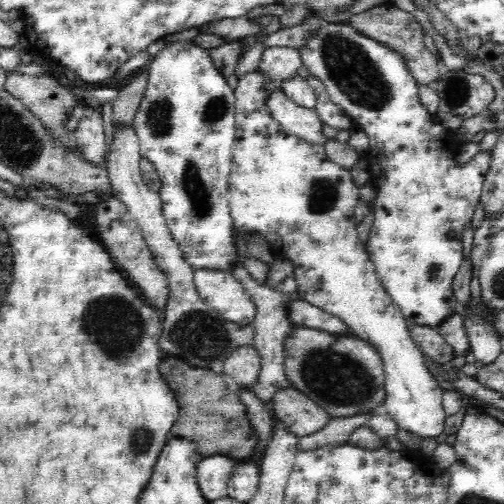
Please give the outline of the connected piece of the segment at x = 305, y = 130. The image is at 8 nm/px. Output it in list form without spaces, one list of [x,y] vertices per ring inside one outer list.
[[[274,83],[270,88],[269,96],[266,96],[266,107],[286,132],[311,144],[321,146],[326,143],[326,138],[320,133],[323,122],[315,109],[302,108],[302,105],[292,102],[284,94],[280,83]]]

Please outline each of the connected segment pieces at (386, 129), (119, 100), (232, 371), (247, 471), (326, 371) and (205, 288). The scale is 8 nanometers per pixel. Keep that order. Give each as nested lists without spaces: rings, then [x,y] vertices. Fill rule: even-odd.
[[[327,21],[320,28],[312,30],[310,36],[308,36],[308,40],[300,48],[296,48],[296,51],[300,55],[301,66],[306,67],[310,75],[322,82],[332,101],[341,107],[343,113],[349,116],[355,125],[360,126],[369,138],[369,149],[365,155],[369,158],[369,171],[372,185],[376,190],[376,198],[373,204],[375,217],[370,229],[369,241],[365,244],[365,247],[368,251],[370,261],[375,266],[376,275],[380,283],[382,283],[382,287],[386,290],[386,293],[388,293],[394,304],[400,308],[399,310],[403,312],[407,323],[436,329],[448,314],[458,312],[456,310],[456,300],[451,289],[455,275],[460,271],[462,264],[465,262],[461,236],[465,226],[471,224],[476,207],[481,204],[481,190],[483,189],[486,175],[490,170],[490,161],[492,160],[490,151],[480,150],[468,162],[457,162],[455,159],[452,159],[450,157],[450,150],[440,150],[440,156],[438,156],[440,140],[436,140],[436,136],[430,136],[430,128],[434,126],[436,116],[428,112],[420,102],[419,85],[415,81],[415,78],[410,75],[406,60],[398,52],[388,48],[385,44],[379,43],[377,40],[369,38],[369,36],[364,36],[361,32],[355,30],[351,24],[330,24]]]
[[[143,68],[130,81],[122,85],[122,90],[113,101],[113,124],[130,124],[142,102],[150,70]]]
[[[240,345],[222,362],[223,374],[230,376],[240,389],[254,386],[261,370],[261,356],[252,345]]]
[[[252,461],[238,464],[227,484],[227,496],[238,502],[247,503],[258,490],[259,469]]]
[[[318,329],[289,331],[283,344],[285,375],[296,390],[324,409],[331,418],[384,408],[384,369],[381,356],[370,343],[355,336],[338,336]]]
[[[199,269],[193,271],[193,282],[200,299],[211,310],[218,311],[226,320],[230,320],[230,323],[253,323],[257,306],[231,272]]]

